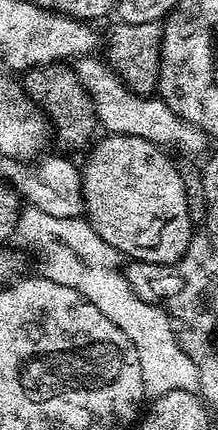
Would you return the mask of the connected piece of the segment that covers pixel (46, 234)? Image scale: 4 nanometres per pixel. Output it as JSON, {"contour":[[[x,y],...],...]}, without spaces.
{"contour":[[[25,206],[17,218],[16,235],[22,236],[26,246],[37,255],[37,268],[41,271],[38,273],[44,279],[59,282],[59,286],[71,286],[71,290],[83,294],[99,314],[111,318],[111,322],[131,338],[139,354],[139,370],[143,370],[146,397],[171,394],[171,390],[198,391],[199,366],[195,366],[179,346],[169,315],[160,304],[147,302],[131,290],[119,264],[117,268],[118,252],[95,234],[88,220],[81,216],[57,218],[55,214],[45,214],[39,208]]]}

